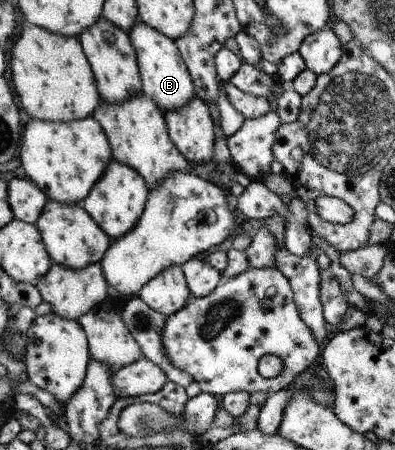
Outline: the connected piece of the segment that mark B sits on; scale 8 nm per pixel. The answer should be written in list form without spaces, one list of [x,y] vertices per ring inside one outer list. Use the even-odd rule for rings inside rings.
[[[142,20],[136,21],[130,31],[130,38],[137,53],[142,91],[163,111],[172,111],[183,108],[184,104],[190,104],[196,97],[196,89],[176,41],[146,25]]]

